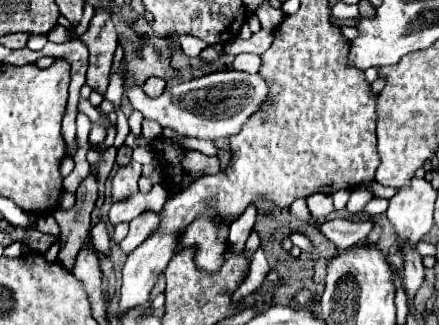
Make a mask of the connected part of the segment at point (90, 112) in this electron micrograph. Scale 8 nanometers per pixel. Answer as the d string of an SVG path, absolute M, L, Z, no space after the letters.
M79 99L79 107L77 107L77 111L79 111L79 113L85 113L93 123L99 123L99 125L107 127L107 125L99 119L99 113L97 113L95 107L89 103L89 99Z

